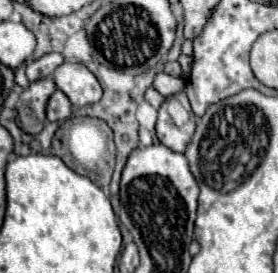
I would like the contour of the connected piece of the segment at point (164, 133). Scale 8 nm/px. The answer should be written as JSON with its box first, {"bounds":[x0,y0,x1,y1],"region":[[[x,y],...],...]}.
{"bounds":[156,102,194,152],"region":[[[164,102],[158,110],[158,122],[156,122],[158,140],[174,152],[184,152],[192,134],[194,134],[194,122],[188,120],[188,124],[182,124],[182,126],[174,124],[174,120],[170,116],[170,108]]]}

